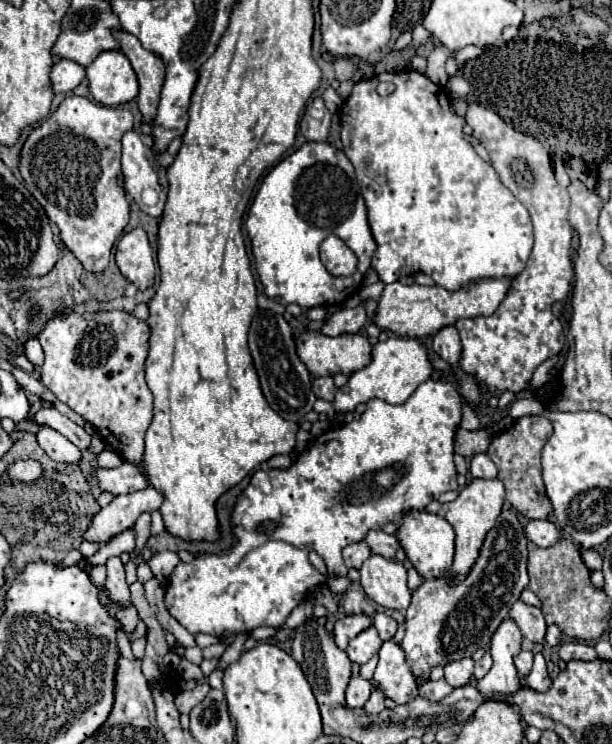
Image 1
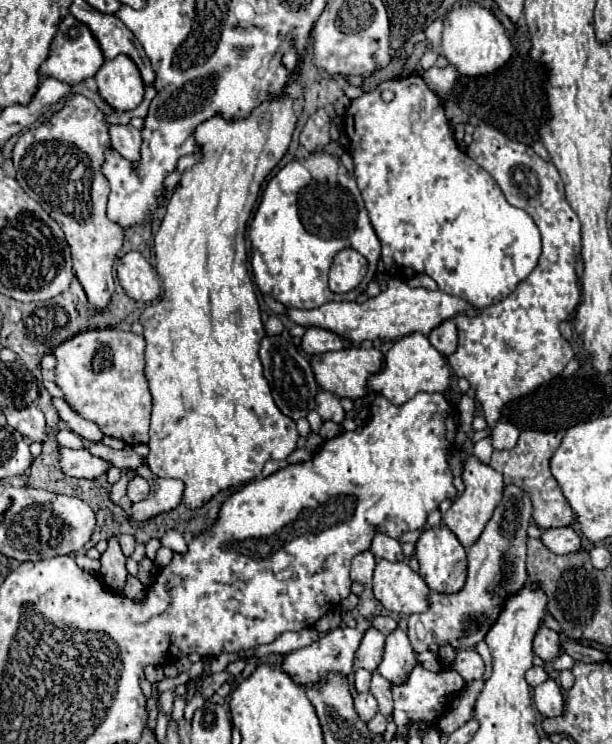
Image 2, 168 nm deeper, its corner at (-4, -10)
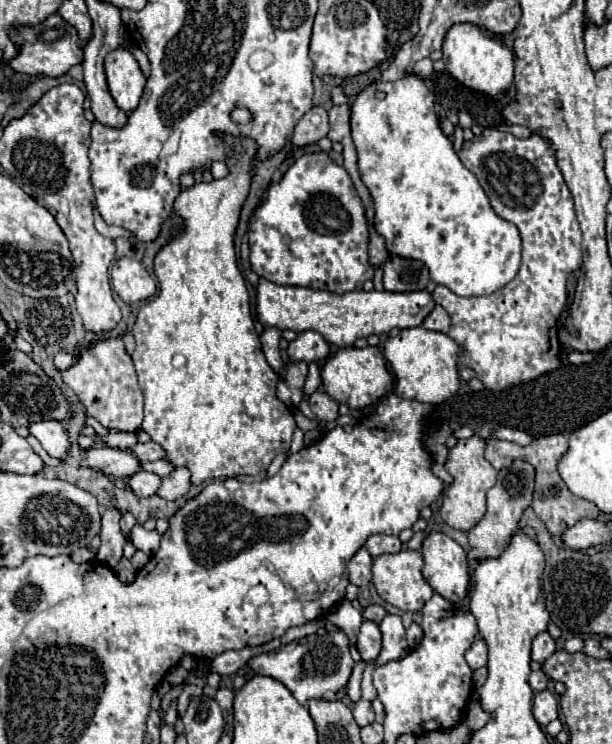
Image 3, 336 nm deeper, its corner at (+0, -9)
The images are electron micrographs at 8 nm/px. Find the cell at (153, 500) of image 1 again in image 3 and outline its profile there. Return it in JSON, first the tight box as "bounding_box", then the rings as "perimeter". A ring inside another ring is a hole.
{"bounding_box":[157,467,191,501],"perimeter":[[[177,467],[171,475],[163,477],[163,483],[161,483],[157,495],[161,495],[163,499],[169,499],[169,501],[175,501],[175,499],[185,497],[185,493],[187,493],[189,487],[191,487],[189,477],[191,477],[191,471],[189,471],[189,469]]]}

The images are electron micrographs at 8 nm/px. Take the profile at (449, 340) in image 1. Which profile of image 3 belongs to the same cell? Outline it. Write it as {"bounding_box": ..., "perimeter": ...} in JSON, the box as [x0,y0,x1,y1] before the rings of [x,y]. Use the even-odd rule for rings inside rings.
{"bounding_box":[423,305,449,333],"perimeter":[[[435,305],[435,309],[425,317],[423,321],[423,327],[425,329],[431,329],[431,331],[441,331],[441,333],[447,333],[449,331],[449,315],[447,311],[441,307],[441,305]]]}

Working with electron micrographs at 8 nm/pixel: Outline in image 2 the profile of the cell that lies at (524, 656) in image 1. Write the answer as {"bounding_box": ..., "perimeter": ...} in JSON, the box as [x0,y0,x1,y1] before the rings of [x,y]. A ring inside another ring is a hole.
{"bounding_box":[525,666,547,688],"perimeter":[[[533,666],[533,668],[529,668],[529,670],[525,672],[525,678],[527,678],[529,686],[535,688],[537,684],[541,684],[541,682],[547,680],[547,672],[545,672],[541,666]]]}

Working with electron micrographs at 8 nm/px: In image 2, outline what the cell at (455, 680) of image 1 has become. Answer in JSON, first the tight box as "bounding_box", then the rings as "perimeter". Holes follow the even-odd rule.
{"bounding_box":[451,650,485,684],"perimeter":[[[473,650],[473,652],[461,652],[457,654],[457,658],[451,664],[451,670],[455,670],[467,684],[481,678],[485,672],[485,664],[481,660],[481,656]]]}

